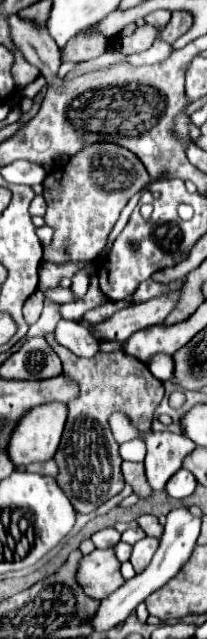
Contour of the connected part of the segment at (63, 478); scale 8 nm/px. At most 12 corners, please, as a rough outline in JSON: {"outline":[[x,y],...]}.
{"outline":[[45,338],[79,385],[57,485],[91,513],[121,493],[109,417],[150,432],[163,383],[121,351],[85,359]]}

